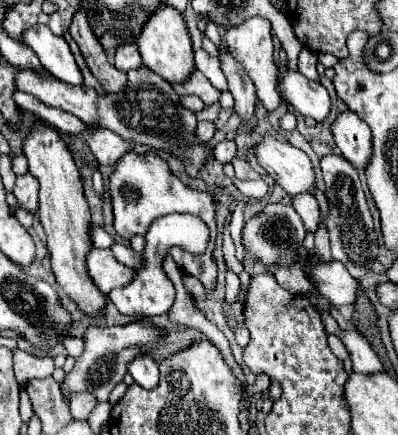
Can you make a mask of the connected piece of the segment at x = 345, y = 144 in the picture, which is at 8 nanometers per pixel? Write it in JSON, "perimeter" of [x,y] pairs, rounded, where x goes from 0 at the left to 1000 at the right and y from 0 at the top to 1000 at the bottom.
{"perimeter":[[[859,257],[834,285],[834,308],[859,359],[899,391],[920,391],[935,354],[935,303],[930,294],[889,262]]]}

